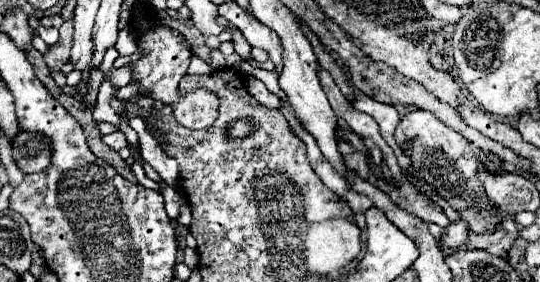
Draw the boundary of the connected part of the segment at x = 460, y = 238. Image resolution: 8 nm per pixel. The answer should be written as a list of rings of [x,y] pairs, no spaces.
[[[458,219],[456,223],[450,223],[446,227],[446,235],[440,243],[448,245],[448,247],[460,247],[468,235],[470,235],[470,231],[466,231],[466,225],[462,225],[462,221]]]

